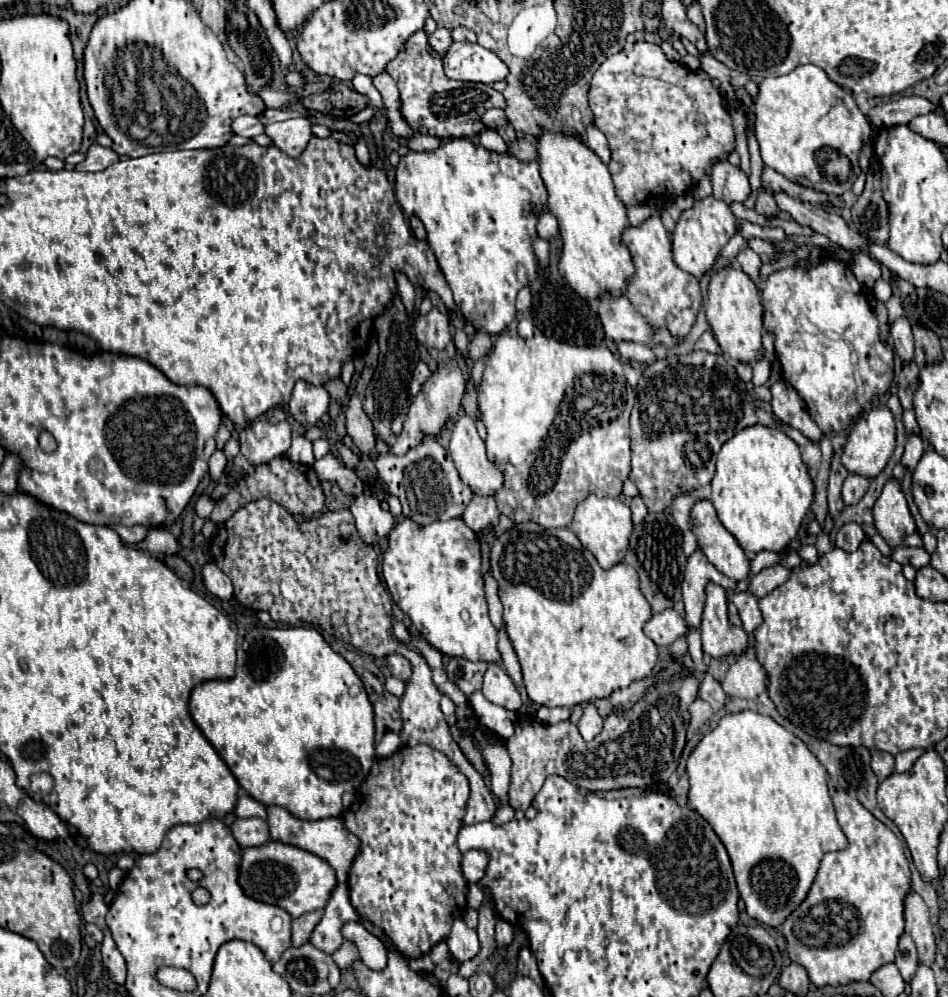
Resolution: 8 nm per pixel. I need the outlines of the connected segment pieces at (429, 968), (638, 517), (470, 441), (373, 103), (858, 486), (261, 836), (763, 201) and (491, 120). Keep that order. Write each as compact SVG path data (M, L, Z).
M422 955L418 959L410 959L410 967L414 967L414 971L418 971L418 973L432 973L436 965L432 963L432 959L428 955Z
M632 497L630 499L630 509L632 509L632 519L634 523L640 523L646 517L646 505L640 497Z
M464 415L454 423L448 451L460 479L472 489L474 495L494 497L496 491L504 487L504 475L494 463L488 461L486 445L478 435L472 417Z
M356 73L354 79L352 79L352 87L354 87L354 91L358 91L358 93L362 93L362 95L366 95L370 99L370 107L378 107L378 113L376 115L382 115L384 113L382 97L376 91L376 87L372 85L372 79L370 77L366 77L362 73Z
M848 475L846 481L844 481L844 485L842 485L842 501L844 501L844 505L858 503L864 497L868 485L870 485L870 479L868 477Z
M260 817L236 819L236 823L232 825L232 835L236 837L236 841L242 849L244 847L260 847L270 841L268 823Z
M764 189L758 191L758 201L756 201L756 211L760 215L766 215L766 217L778 217L780 215L780 209L774 201L774 197L770 193L766 193Z
M490 109L486 111L486 115L482 115L482 121L486 123L488 129L494 129L494 127L506 127L508 125L508 117L502 109Z

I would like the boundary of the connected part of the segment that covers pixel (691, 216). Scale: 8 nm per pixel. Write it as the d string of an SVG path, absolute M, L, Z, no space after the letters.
M714 197L696 201L692 209L682 213L682 217L674 229L674 261L676 261L676 265L682 271L700 279L706 271L712 269L712 265L716 263L716 259L720 255L720 249L728 243L728 239L734 235L734 231L736 231L736 217L732 215L732 211L726 203L722 203Z

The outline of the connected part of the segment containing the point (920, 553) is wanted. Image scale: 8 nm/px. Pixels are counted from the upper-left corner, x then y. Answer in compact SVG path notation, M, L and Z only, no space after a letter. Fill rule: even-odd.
M894 547L890 559L896 561L896 563L900 563L900 565L910 563L916 569L926 567L930 563L930 555L926 553L924 547Z

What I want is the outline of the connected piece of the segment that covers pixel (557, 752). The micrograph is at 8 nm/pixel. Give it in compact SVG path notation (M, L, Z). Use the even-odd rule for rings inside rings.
M678 675L668 683L660 683L646 693L630 711L608 715L604 729L592 741L584 741L578 727L570 721L544 725L540 721L520 721L514 735L506 741L512 759L512 779L508 803L514 811L526 811L550 775L560 775L572 785L588 791L610 791L624 787L646 789L658 781L668 781L676 771L680 753L686 743L684 715L698 691L694 675ZM674 727L678 745L674 743Z

